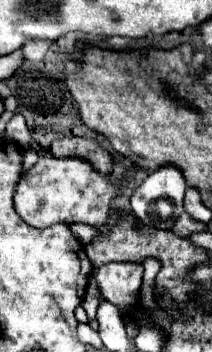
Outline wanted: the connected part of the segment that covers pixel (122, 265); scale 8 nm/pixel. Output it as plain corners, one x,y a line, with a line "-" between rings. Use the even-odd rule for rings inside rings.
112,262
98,266
92,272
92,276
96,276
98,280
98,290
122,312
128,312
128,308
132,308
132,304
136,302
142,284
142,274
144,266
134,262

